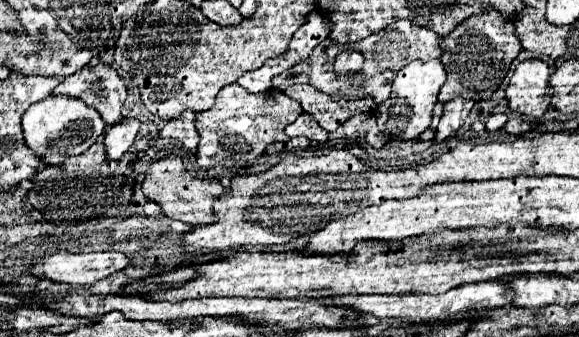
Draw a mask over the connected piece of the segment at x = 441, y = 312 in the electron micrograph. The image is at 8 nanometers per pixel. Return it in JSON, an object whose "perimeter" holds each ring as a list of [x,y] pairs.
{"perimeter":[[[506,279],[498,281],[484,281],[484,283],[470,283],[470,285],[460,285],[456,289],[450,289],[440,295],[418,295],[418,293],[406,293],[406,295],[332,295],[332,297],[322,297],[326,305],[334,307],[350,307],[366,315],[374,315],[378,319],[388,319],[388,317],[400,317],[408,321],[430,321],[430,319],[444,319],[452,317],[456,313],[472,313],[472,311],[484,311],[484,309],[496,309],[504,307],[512,301],[512,289],[508,287]]]}

